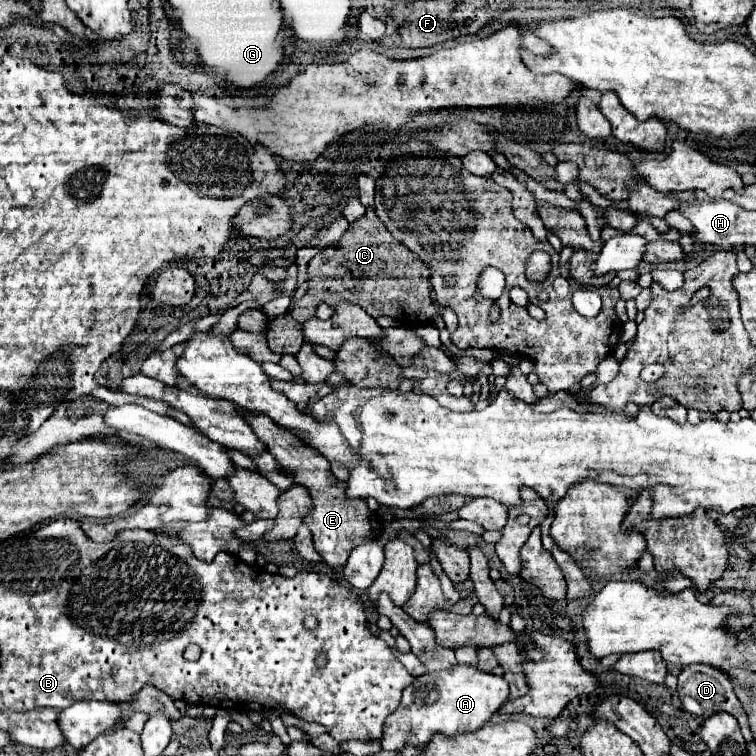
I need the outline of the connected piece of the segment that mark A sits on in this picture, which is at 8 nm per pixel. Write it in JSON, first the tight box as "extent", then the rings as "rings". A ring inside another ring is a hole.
{"extent":[381,662,509,750],"rings":[[[457,662],[451,670],[429,672],[417,676],[409,688],[403,690],[399,708],[387,716],[381,746],[383,750],[401,750],[405,744],[425,746],[435,734],[461,736],[475,732],[509,698],[509,684],[495,674],[481,672],[477,666]]]}

